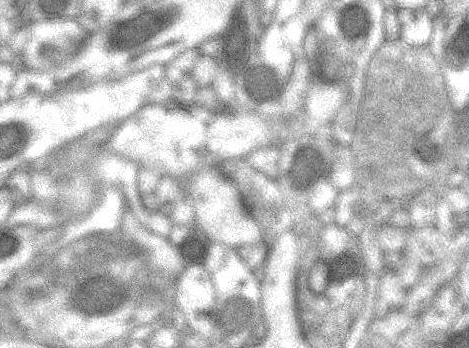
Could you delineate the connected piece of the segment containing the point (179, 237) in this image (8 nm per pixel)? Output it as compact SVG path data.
M196 221L186 225L172 225L169 241L184 267L203 266L213 242Z

